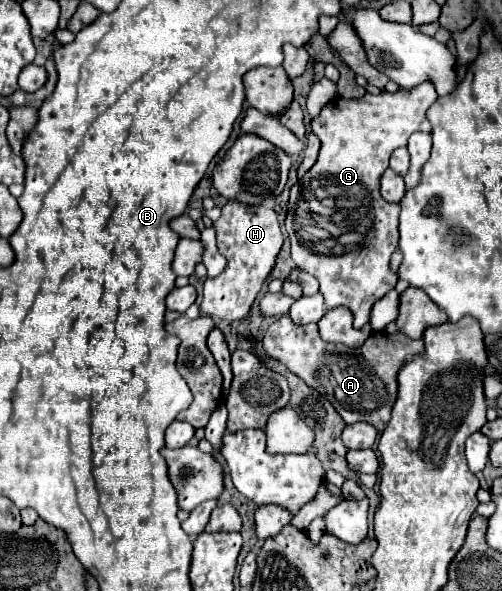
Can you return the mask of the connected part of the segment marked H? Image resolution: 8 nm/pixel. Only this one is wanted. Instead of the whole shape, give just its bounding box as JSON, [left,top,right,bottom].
[200,201,284,321]

